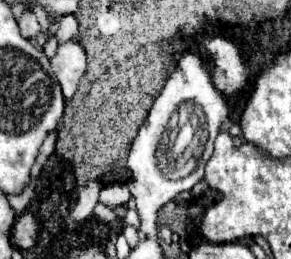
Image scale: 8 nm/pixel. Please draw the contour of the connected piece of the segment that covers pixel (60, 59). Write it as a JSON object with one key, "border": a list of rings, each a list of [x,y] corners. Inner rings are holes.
{"border":[[[68,42],[58,46],[58,54],[50,60],[52,72],[62,86],[64,100],[70,100],[78,88],[80,78],[86,72],[86,56],[80,42]]]}

